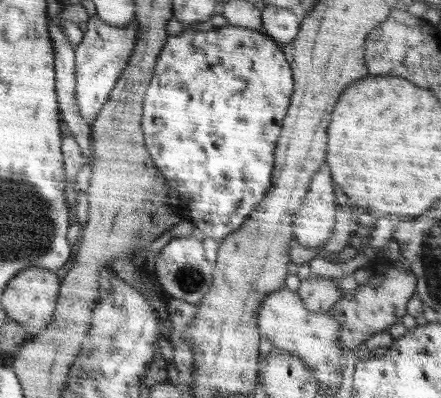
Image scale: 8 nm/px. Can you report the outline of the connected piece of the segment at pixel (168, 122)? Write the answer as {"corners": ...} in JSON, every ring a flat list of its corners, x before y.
{"corners":[[225,25,209,31,193,31,191,28,184,30,180,35,173,36,162,50,155,66,154,76,146,90,145,117,142,127,146,133,146,143,150,149,151,158,155,166,162,170,164,178,171,184,171,189,180,207,180,213,187,216,192,222,196,234,212,239,224,239,233,231,243,226,255,207,271,190,271,174,273,174,274,152,276,142,279,140,282,122,287,115,291,94,293,94,292,69,289,68,281,48,275,40,259,34,257,30,243,26]]}

